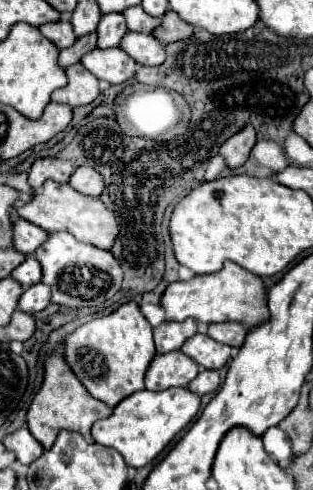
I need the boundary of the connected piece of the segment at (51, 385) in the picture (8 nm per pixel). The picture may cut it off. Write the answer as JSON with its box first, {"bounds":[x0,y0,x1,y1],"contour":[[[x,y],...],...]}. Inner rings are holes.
{"bounds":[28,346,112,450],"contour":[[[60,346],[58,354],[52,354],[46,362],[46,376],[44,376],[44,384],[40,388],[40,392],[36,394],[36,398],[32,400],[30,404],[30,410],[28,410],[28,430],[32,432],[32,436],[48,450],[58,432],[60,430],[74,430],[74,432],[80,432],[86,442],[94,442],[92,436],[90,436],[90,428],[96,420],[100,418],[108,418],[112,414],[112,408],[106,406],[104,402],[92,398],[86,388],[82,386],[82,382],[72,374],[70,366],[64,362],[62,358],[62,350],[64,346]]]}

